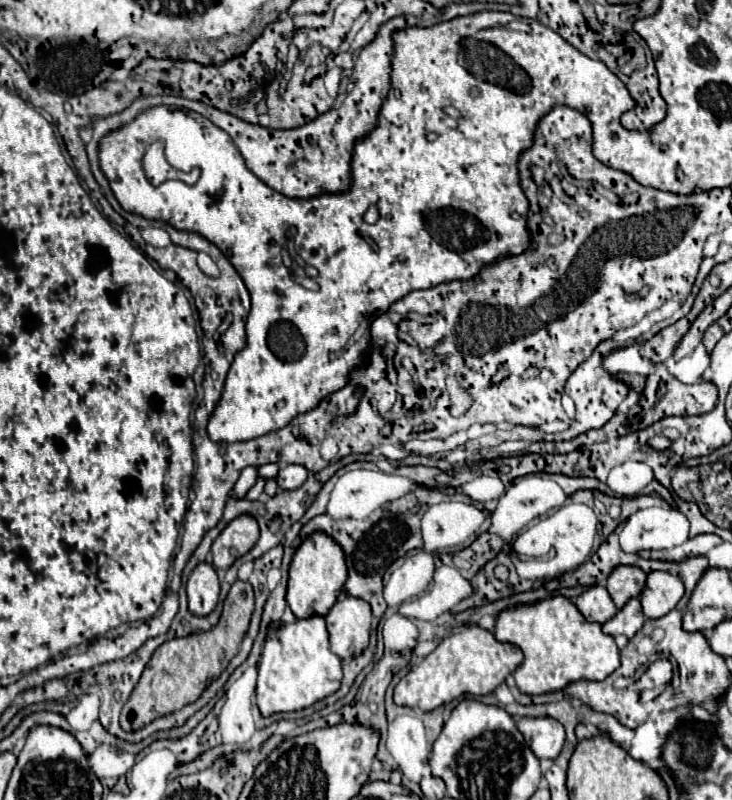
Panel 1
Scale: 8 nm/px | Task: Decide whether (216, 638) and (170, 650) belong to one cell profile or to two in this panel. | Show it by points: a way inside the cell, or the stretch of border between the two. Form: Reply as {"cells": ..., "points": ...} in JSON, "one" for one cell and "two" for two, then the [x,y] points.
{"cells":"one","points":[[192,642]]}

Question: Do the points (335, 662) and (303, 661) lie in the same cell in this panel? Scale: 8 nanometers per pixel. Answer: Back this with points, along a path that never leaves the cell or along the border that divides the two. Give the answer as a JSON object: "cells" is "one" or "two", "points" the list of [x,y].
{"cells":"one","points":[[319,659]]}

